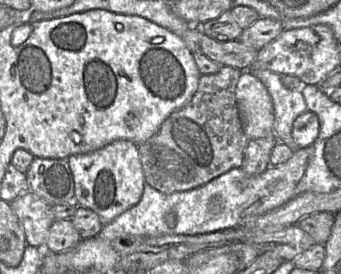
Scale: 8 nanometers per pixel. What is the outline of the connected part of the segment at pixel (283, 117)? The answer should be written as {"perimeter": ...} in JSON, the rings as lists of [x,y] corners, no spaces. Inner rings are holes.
{"perimeter":[[[248,70],[264,84],[270,94],[274,109],[273,132],[277,141],[295,151],[297,147],[292,138],[292,126],[295,119],[307,111],[302,93],[286,88],[281,76],[270,70]]]}

